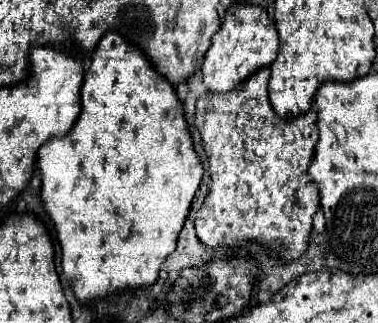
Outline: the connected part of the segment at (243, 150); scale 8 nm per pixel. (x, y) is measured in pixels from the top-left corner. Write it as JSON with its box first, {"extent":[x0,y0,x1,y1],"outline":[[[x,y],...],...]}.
{"extent":[196,65,320,261],"outline":[[[270,65],[258,69],[258,73],[250,75],[228,93],[204,93],[196,101],[196,127],[208,153],[212,179],[210,193],[196,213],[196,235],[208,247],[234,245],[244,239],[258,241],[272,249],[280,249],[280,257],[284,261],[292,261],[306,251],[312,217],[320,205],[318,187],[308,175],[308,165],[314,157],[314,145],[318,141],[316,111],[310,109],[294,119],[280,119],[268,101],[268,79]]]}

